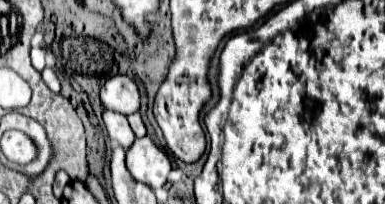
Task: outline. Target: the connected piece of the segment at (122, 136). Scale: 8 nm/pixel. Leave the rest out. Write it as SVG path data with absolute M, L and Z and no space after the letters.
M104 111L104 125L108 131L108 137L116 143L120 143L124 149L128 149L134 143L134 131L130 129L130 123L126 121L126 115L114 113L114 111Z

